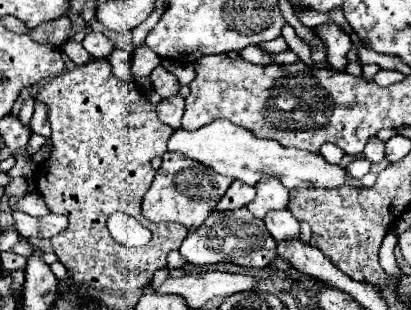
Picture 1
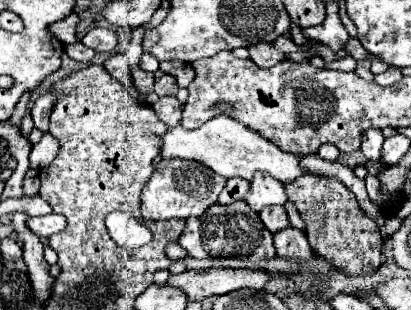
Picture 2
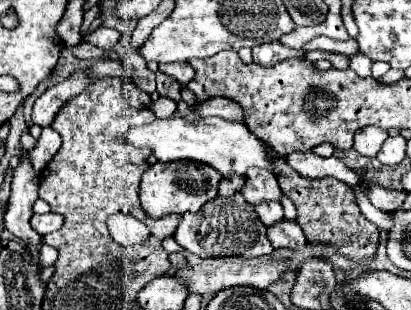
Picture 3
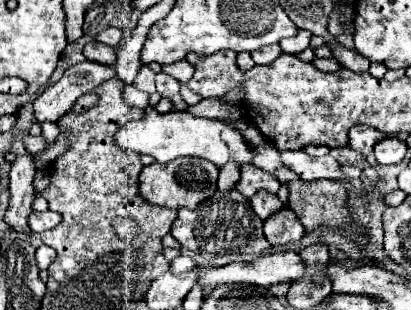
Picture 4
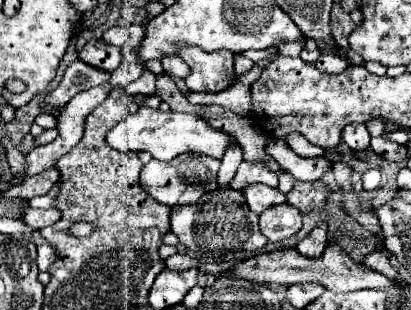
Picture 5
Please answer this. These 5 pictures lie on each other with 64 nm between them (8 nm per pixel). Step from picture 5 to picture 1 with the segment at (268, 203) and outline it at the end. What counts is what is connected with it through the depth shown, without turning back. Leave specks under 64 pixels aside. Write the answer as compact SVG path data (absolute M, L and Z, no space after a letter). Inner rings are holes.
M288 210L268 212L264 224L276 242L288 242L300 238L300 222Z

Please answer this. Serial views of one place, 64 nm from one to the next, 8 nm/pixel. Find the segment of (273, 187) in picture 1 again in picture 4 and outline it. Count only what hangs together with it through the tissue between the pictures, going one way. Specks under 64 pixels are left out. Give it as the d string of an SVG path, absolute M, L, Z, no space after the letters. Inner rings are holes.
M248 164L248 168L242 168L240 172L242 172L242 180L240 180L240 184L236 186L236 190L238 190L242 196L246 196L248 200L250 200L254 194L258 194L258 192L278 194L280 182L278 182L272 174L260 170L260 168L252 166L252 164Z

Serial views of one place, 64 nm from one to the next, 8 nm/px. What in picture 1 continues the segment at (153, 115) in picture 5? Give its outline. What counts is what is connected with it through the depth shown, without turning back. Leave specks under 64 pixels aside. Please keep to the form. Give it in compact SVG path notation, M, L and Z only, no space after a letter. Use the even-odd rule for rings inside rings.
M214 120L212 124L188 132L184 128L176 130L174 136L168 140L170 152L182 152L192 160L212 168L218 174L232 176L242 180L248 186L256 186L262 178L276 176L280 182L292 188L338 188L348 182L348 174L338 164L328 164L320 152L304 152L296 148L280 146L276 140L262 140L250 134L248 130L232 124L230 120Z

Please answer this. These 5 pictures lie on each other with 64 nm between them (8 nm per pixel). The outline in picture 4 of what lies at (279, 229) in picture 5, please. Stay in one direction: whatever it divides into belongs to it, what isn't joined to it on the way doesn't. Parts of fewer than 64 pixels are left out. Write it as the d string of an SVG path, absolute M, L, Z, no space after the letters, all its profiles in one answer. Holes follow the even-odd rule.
M282 208L276 216L270 216L264 222L264 234L272 246L280 246L300 240L304 236L304 228L290 208Z

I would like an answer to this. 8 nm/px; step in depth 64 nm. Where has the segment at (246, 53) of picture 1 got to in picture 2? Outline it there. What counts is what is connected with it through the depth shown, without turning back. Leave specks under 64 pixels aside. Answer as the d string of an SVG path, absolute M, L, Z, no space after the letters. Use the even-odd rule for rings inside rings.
M250 44L248 52L250 52L250 60L260 68L270 68L272 64L278 64L280 60L286 58L286 54L276 50L272 44Z

